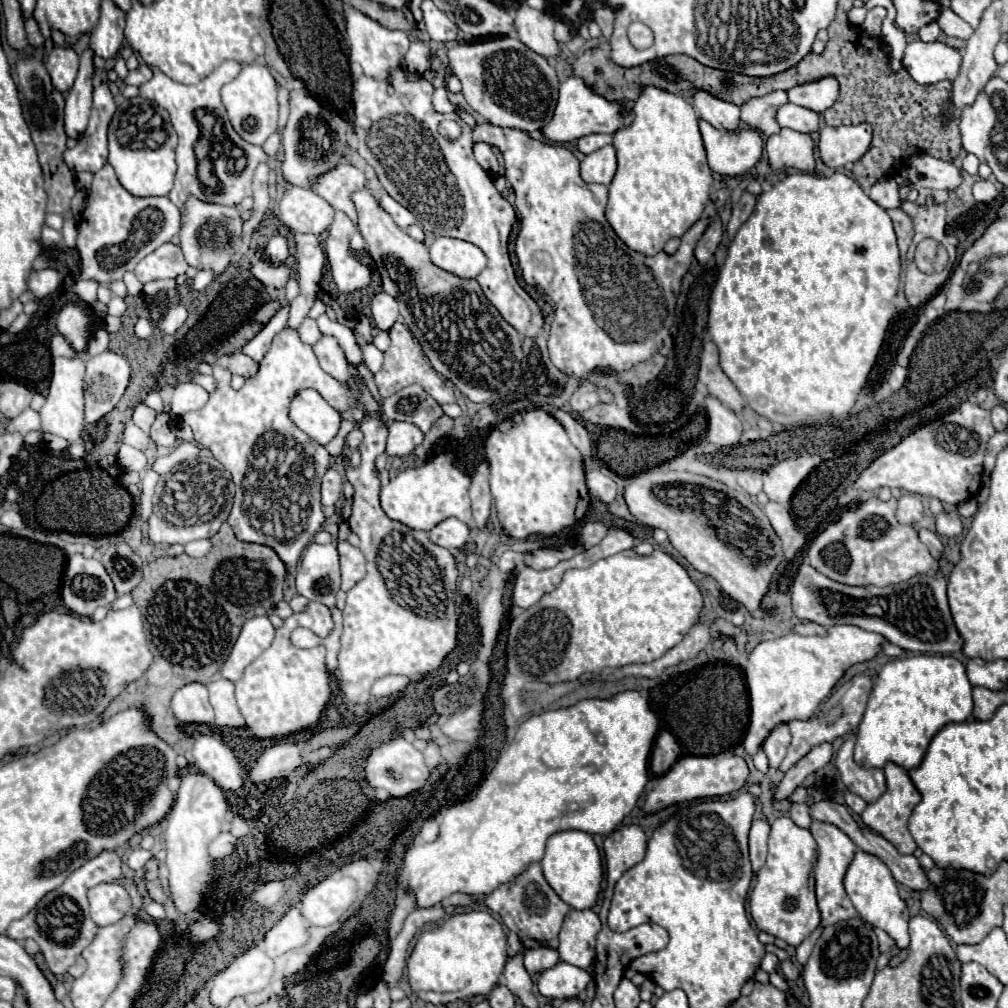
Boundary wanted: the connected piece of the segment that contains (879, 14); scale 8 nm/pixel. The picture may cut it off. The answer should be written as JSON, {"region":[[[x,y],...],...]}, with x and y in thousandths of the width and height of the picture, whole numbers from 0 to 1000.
{"region":[[[867,8],[861,12],[857,24],[855,24],[855,30],[861,30],[861,34],[865,34],[867,38],[873,36],[873,24],[875,20],[879,18],[879,10],[877,8]]]}

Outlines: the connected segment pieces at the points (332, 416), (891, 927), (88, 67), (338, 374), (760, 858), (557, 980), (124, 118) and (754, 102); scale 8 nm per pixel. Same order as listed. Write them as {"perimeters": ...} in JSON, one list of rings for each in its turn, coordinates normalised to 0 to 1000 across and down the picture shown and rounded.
{"perimeters":[[[[300,387],[288,403],[288,415],[310,437],[323,442],[337,427],[339,413],[313,387]]],[[[851,843],[841,865],[839,865],[837,879],[839,879],[839,885],[841,885],[845,897],[851,903],[855,913],[863,915],[869,921],[875,921],[889,935],[891,940],[899,940],[903,937],[901,899],[891,887],[891,879],[889,879],[889,873],[885,871],[885,865],[881,863],[881,859],[877,859],[877,855],[873,855],[873,851],[869,851],[865,847],[857,847],[855,843]]],[[[85,50],[79,56],[79,69],[71,89],[65,93],[63,105],[63,129],[67,137],[79,137],[87,125],[89,107],[91,107],[91,50]]],[[[319,333],[310,345],[312,345],[312,351],[313,351],[321,369],[329,371],[337,379],[341,379],[341,373],[347,373],[347,371],[341,371],[343,353],[331,333]]],[[[748,813],[744,821],[744,855],[748,867],[758,859],[760,855],[760,835],[762,835],[764,819],[760,813]]],[[[554,954],[550,960],[536,966],[534,982],[540,990],[563,992],[563,990],[575,988],[585,972],[587,970],[581,962],[562,954]]],[[[139,95],[125,97],[107,129],[107,161],[115,169],[115,175],[119,183],[135,194],[165,194],[171,188],[173,173],[175,173],[175,129],[171,129],[171,121],[167,117],[167,111],[153,101],[147,101]]],[[[776,89],[760,93],[756,97],[746,97],[734,107],[736,121],[740,121],[744,127],[756,131],[756,135],[762,137],[762,133],[770,133],[770,129],[774,129],[770,121],[770,109],[780,101],[782,101],[782,95]]]]}

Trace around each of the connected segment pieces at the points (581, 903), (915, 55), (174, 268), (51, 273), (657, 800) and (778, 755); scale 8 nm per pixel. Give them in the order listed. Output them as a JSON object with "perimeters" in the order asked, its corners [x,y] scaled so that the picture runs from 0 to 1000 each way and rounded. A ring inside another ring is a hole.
{"perimeters":[[[[562,823],[546,829],[542,837],[542,847],[536,857],[544,877],[565,901],[581,903],[591,897],[597,877],[597,853],[585,827],[575,823]]],[[[905,40],[901,42],[895,63],[911,83],[929,83],[935,79],[946,79],[950,75],[954,54],[950,48],[931,40]]],[[[165,240],[153,250],[149,250],[133,268],[137,278],[141,282],[157,278],[157,276],[177,276],[187,268],[187,260],[183,258],[183,252],[179,244]]],[[[46,266],[40,270],[34,270],[28,278],[28,288],[32,288],[38,296],[44,296],[52,292],[62,280],[62,272],[56,266]]],[[[708,748],[708,750],[677,750],[661,768],[657,768],[651,776],[651,780],[641,788],[639,794],[639,808],[651,808],[667,798],[685,796],[685,794],[700,794],[708,790],[720,790],[724,786],[730,786],[738,780],[742,772],[742,760],[740,756],[726,748]]],[[[774,718],[770,720],[764,730],[760,732],[758,736],[758,746],[762,750],[762,756],[766,762],[772,762],[774,756],[778,754],[780,750],[780,742],[784,738],[784,724],[782,724],[782,718]]]]}

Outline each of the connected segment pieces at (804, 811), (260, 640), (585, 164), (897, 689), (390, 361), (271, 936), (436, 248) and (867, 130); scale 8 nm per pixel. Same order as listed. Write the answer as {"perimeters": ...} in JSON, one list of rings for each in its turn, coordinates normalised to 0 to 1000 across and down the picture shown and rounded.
{"perimeters":[[[[786,798],[782,810],[786,812],[788,817],[792,817],[794,821],[804,821],[806,812],[804,812],[804,802],[802,798]]],[[[254,611],[248,613],[242,621],[240,627],[224,655],[224,659],[220,661],[218,669],[230,677],[240,673],[242,663],[254,655],[272,635],[272,621],[266,615],[266,611]]],[[[599,145],[599,147],[583,153],[577,159],[575,173],[577,173],[579,181],[605,183],[605,179],[611,173],[611,149],[609,149],[609,145]]],[[[901,651],[883,655],[869,673],[867,685],[861,694],[861,702],[849,726],[847,754],[857,762],[877,762],[877,758],[887,756],[897,764],[913,760],[919,742],[927,728],[942,716],[958,716],[964,710],[964,681],[958,671],[958,663],[952,655],[944,651]]],[[[393,319],[387,327],[387,335],[389,335],[389,341],[387,345],[381,349],[381,363],[379,367],[373,371],[373,383],[379,391],[379,395],[385,395],[389,393],[391,389],[407,383],[407,381],[417,381],[425,391],[429,391],[429,395],[435,399],[435,401],[444,401],[444,399],[452,399],[452,393],[450,393],[450,387],[442,381],[440,373],[435,371],[433,367],[429,367],[419,343],[413,339],[413,335],[409,333],[409,329]]],[[[290,901],[262,929],[264,944],[268,948],[278,948],[290,940],[302,938],[304,935],[306,935],[306,919],[304,919],[304,911],[298,907],[296,901]]],[[[442,234],[431,238],[427,244],[427,258],[456,276],[472,276],[482,266],[482,252],[474,244]]],[[[861,121],[849,125],[817,125],[813,129],[813,157],[823,167],[835,167],[859,153],[865,141],[865,125]]]]}

